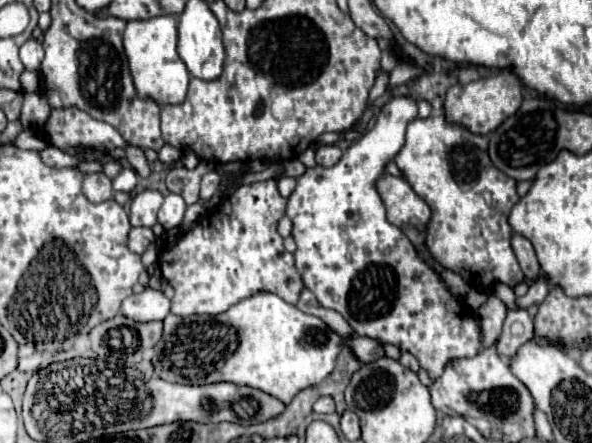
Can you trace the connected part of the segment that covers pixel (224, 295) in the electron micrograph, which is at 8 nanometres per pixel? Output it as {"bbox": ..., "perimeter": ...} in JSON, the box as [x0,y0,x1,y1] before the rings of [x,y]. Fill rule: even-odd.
{"bbox":[159,179,305,317],"perimeter":[[[275,179],[251,185],[239,185],[227,201],[223,201],[215,211],[209,211],[213,215],[201,217],[201,221],[193,229],[189,229],[183,237],[179,237],[169,249],[163,249],[159,253],[159,269],[163,279],[175,289],[171,313],[179,317],[203,315],[203,313],[217,315],[223,313],[229,305],[237,303],[239,299],[259,291],[277,293],[281,299],[295,305],[299,301],[301,291],[305,289],[305,283],[293,263],[293,255],[285,251],[283,239],[277,233],[277,223],[285,215],[285,209],[287,209],[287,199],[281,197],[281,193],[277,191]]]}

